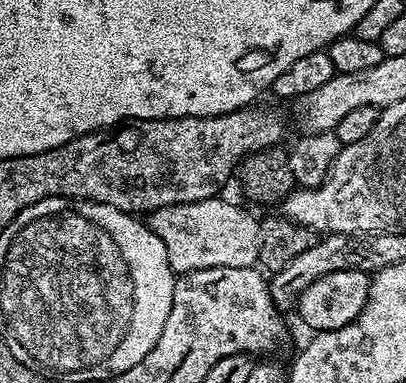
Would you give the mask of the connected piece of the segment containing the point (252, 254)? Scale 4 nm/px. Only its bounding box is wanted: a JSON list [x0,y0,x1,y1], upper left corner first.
[148,196,262,274]

